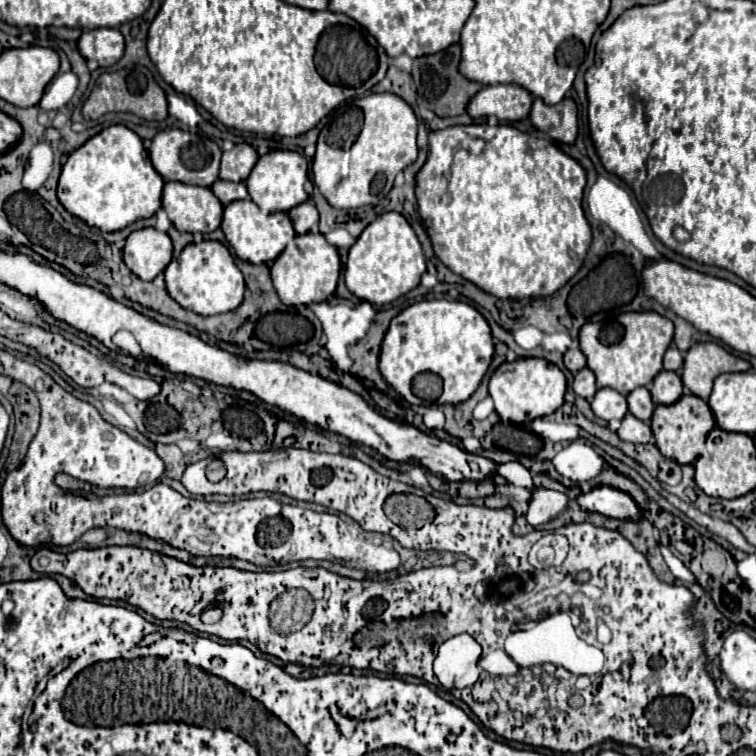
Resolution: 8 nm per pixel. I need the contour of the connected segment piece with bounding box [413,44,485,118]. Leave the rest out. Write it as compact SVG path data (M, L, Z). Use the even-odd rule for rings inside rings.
M455 44L451 48L447 48L445 52L439 52L435 56L429 58L415 58L413 60L413 82L419 94L419 100L425 104L425 108L433 110L439 118L447 118L447 116L457 116L463 114L469 106L469 100L485 86L481 86L479 82L471 82L467 80L461 70L461 46Z

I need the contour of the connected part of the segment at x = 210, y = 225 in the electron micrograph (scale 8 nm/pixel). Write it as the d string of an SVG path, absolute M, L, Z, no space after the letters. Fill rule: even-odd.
M165 182L163 210L181 232L213 232L221 224L223 204L209 188L181 182Z

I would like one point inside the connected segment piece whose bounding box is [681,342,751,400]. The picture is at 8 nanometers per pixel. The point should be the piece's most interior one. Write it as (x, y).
(704, 361)

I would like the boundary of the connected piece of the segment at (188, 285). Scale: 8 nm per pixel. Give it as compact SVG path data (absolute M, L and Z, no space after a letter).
M215 240L187 244L181 250L181 254L167 264L163 274L169 296L185 310L197 312L201 316L213 316L235 310L243 300L243 292L245 292L243 274L237 268L231 252L221 242Z

